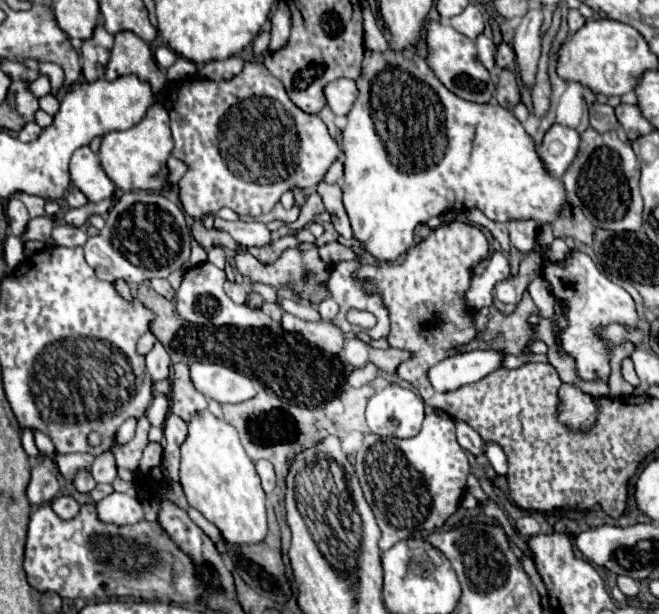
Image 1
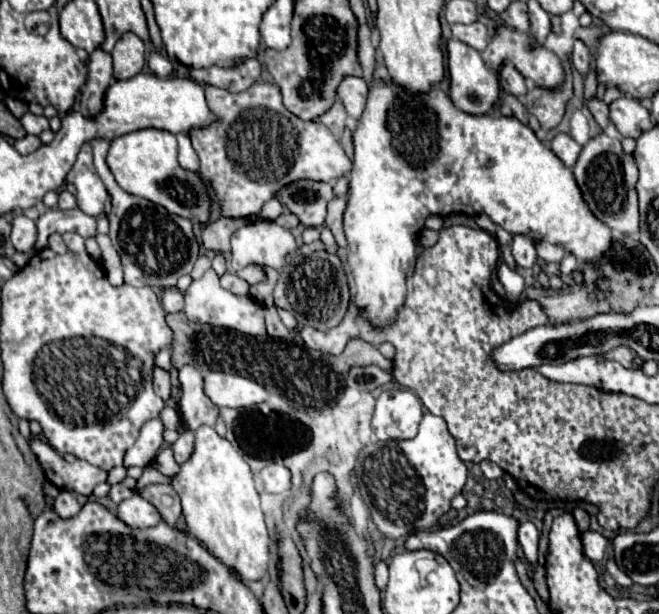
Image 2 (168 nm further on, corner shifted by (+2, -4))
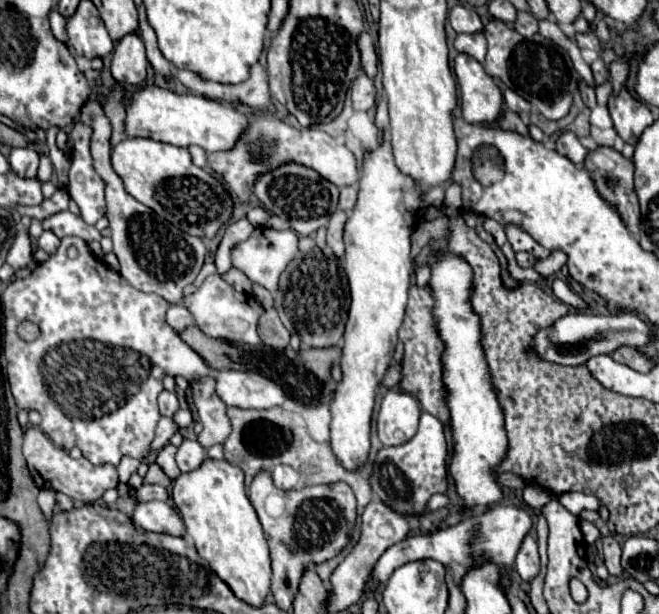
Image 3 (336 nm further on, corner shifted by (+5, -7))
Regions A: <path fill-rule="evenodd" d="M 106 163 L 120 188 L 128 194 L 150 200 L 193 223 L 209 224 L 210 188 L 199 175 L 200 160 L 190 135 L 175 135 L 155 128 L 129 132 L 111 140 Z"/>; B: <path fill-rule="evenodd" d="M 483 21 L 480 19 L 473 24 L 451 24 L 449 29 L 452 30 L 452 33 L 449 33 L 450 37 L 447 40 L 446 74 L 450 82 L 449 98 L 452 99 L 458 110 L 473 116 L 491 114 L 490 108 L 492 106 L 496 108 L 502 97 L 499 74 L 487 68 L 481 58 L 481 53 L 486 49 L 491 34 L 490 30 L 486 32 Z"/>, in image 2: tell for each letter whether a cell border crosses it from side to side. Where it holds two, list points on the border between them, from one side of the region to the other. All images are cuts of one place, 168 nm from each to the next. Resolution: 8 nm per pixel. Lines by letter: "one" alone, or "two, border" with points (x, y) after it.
A: two, border (176, 135), (178, 162), (183, 167), (198, 172)
B: two, border (450, 36), (452, 35), (456, 39), (467, 43), (480, 53)

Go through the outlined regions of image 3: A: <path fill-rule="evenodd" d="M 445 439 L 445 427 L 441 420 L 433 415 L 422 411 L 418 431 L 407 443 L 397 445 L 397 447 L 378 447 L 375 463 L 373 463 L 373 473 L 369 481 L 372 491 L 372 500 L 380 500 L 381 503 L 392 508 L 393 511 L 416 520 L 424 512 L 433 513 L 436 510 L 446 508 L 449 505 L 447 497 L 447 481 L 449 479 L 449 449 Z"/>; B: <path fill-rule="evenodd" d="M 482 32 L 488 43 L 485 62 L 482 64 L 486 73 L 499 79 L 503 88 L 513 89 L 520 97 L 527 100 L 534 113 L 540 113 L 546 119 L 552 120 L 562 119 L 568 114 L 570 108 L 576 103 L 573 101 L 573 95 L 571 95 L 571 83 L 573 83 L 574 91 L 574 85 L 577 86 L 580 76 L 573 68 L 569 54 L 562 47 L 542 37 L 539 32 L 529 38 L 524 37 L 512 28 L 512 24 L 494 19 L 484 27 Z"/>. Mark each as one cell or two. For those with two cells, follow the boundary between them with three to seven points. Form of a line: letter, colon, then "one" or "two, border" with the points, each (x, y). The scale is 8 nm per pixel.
A: two, border (445, 494), (434, 494), (426, 503), (427, 510)
B: one

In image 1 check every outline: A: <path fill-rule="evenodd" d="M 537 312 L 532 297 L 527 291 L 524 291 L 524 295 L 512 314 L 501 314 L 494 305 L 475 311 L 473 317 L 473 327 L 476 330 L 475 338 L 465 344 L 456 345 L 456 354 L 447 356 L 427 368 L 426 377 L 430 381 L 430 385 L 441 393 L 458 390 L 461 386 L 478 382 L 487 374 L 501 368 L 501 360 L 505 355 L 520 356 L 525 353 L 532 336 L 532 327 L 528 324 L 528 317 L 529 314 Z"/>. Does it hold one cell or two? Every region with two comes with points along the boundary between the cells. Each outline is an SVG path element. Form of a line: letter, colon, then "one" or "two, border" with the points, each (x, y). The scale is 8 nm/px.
A: two, border (457, 353), (474, 349), (493, 349), (504, 355)

